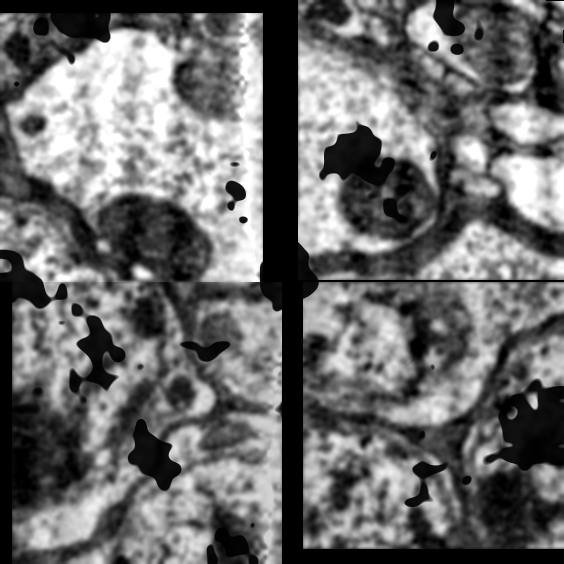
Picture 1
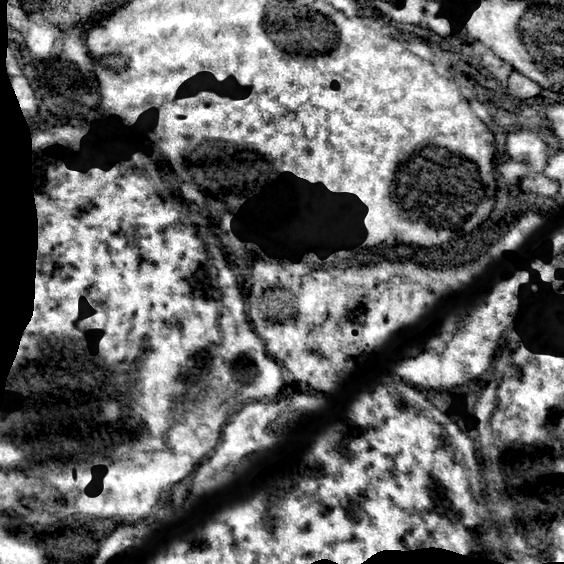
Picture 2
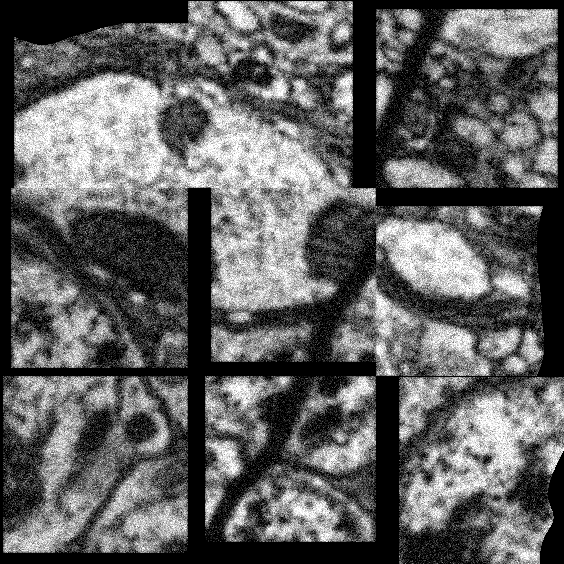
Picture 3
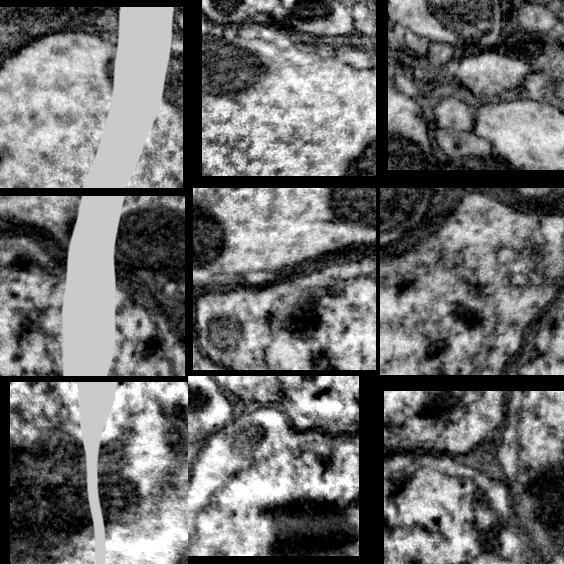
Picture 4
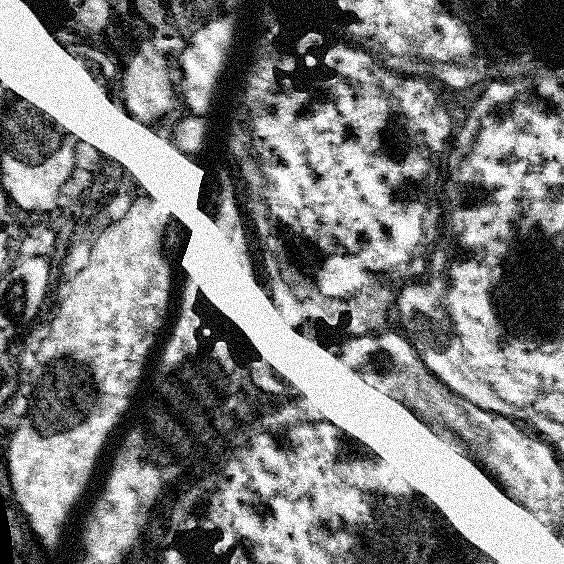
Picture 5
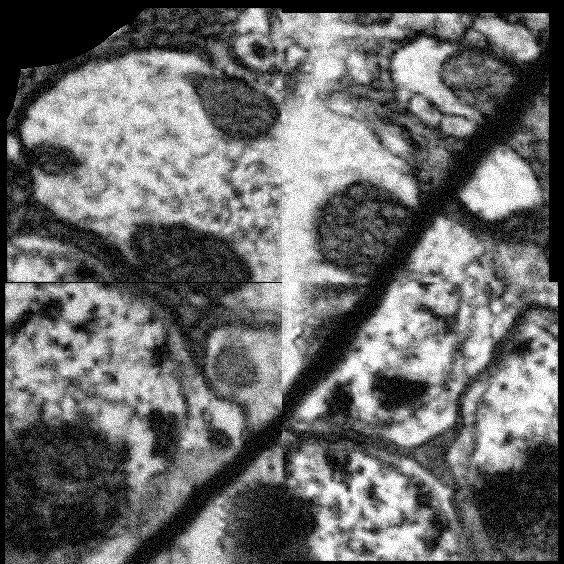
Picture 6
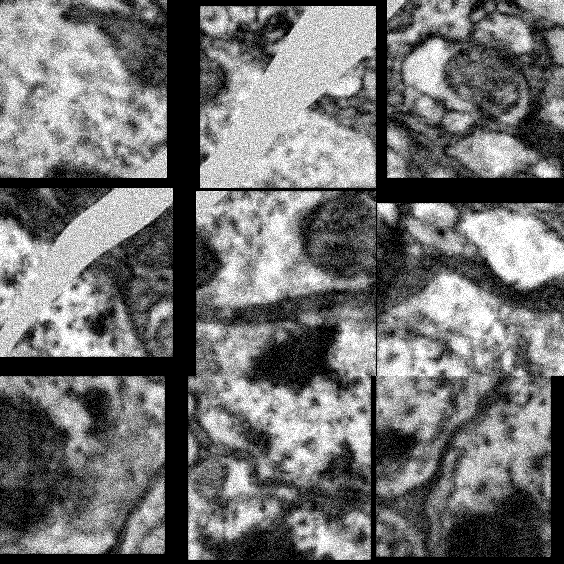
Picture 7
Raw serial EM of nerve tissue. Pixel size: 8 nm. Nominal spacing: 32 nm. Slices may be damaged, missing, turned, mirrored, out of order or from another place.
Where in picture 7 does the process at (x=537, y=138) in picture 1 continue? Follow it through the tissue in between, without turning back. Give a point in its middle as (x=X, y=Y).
(x=492, y=155)

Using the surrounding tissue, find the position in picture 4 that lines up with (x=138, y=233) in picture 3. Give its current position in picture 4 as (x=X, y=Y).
(x=164, y=224)

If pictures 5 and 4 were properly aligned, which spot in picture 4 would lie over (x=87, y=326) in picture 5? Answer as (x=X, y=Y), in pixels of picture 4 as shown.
(x=290, y=81)

